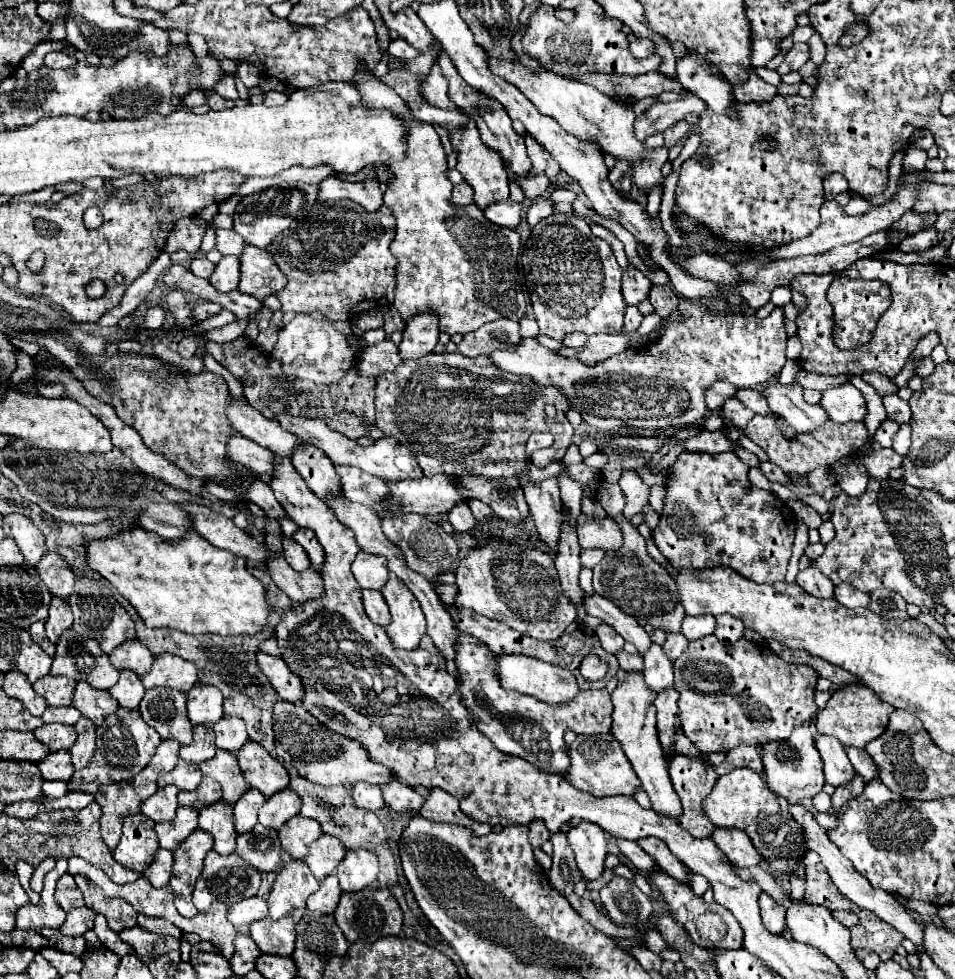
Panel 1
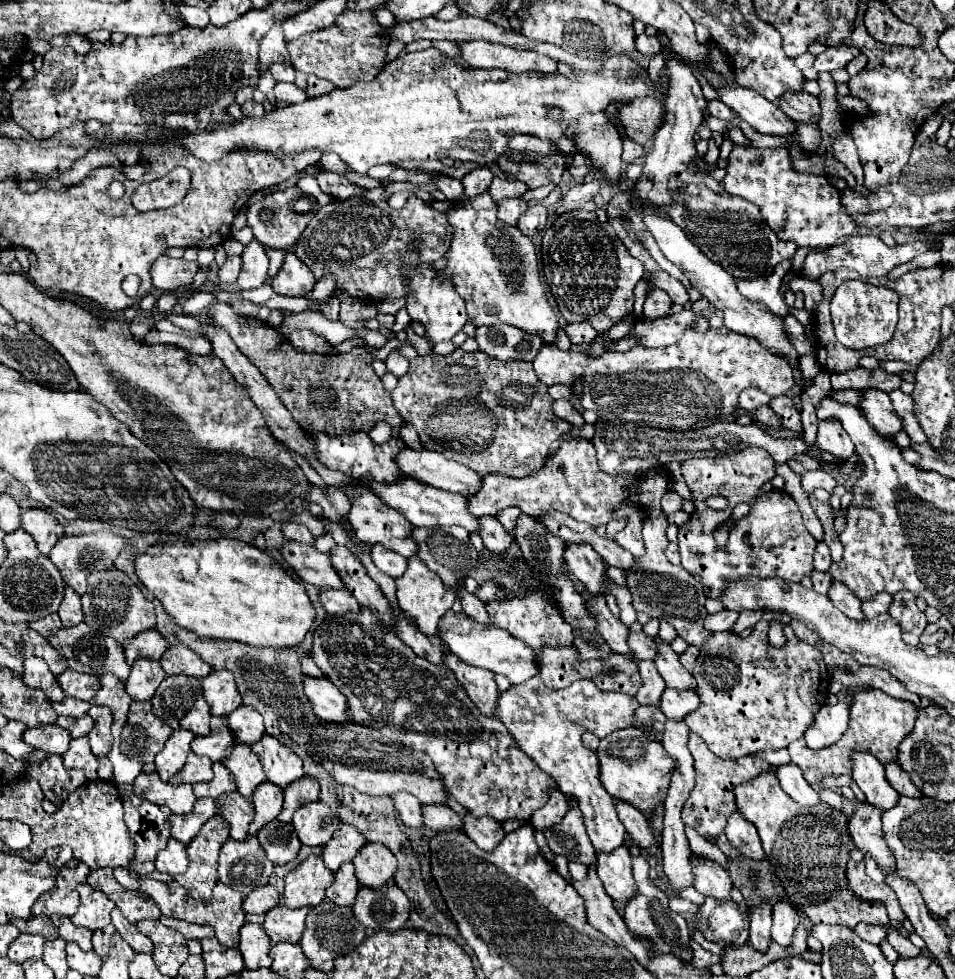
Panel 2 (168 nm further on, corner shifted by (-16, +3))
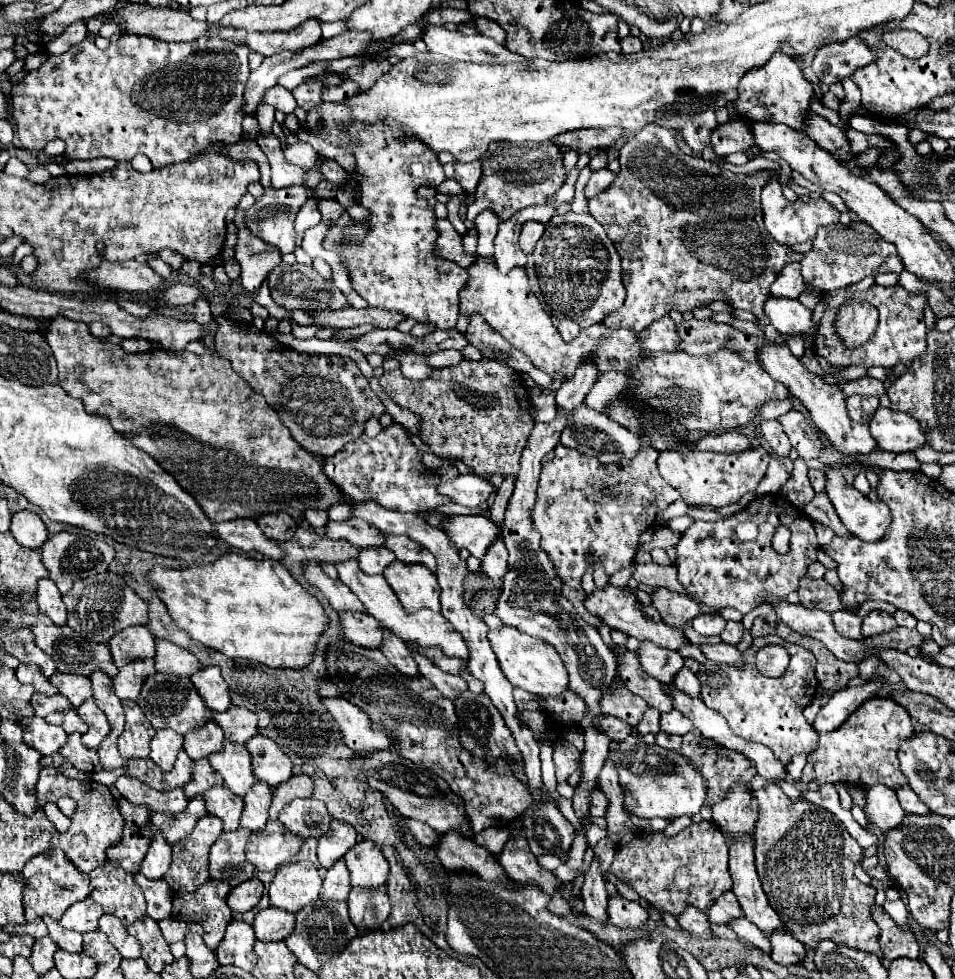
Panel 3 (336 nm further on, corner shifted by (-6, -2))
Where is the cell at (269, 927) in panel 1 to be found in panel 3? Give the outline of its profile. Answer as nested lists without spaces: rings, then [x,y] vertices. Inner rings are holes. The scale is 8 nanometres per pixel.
[[[266,908],[260,910],[254,918],[254,932],[256,938],[262,942],[280,942],[286,940],[286,936],[294,930],[294,914],[278,910],[278,908]]]

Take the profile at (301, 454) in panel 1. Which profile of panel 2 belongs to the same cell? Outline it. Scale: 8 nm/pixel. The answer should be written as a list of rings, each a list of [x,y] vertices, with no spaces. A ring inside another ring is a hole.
[[[366,491],[364,495],[360,495],[360,499],[352,499],[352,511],[348,513],[348,521],[352,523],[352,529],[356,533],[356,537],[364,543],[370,545],[384,545],[390,551],[400,553],[402,557],[412,557],[418,553],[418,543],[412,539],[412,523],[400,515],[396,509],[384,505],[376,495],[372,495],[370,491]]]

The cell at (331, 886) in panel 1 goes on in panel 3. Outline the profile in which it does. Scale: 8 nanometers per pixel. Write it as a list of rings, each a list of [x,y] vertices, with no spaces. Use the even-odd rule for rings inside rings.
[[[338,860],[326,874],[324,886],[322,886],[322,898],[326,900],[340,900],[344,902],[348,898],[352,884],[350,884],[350,874],[348,868],[342,860]]]

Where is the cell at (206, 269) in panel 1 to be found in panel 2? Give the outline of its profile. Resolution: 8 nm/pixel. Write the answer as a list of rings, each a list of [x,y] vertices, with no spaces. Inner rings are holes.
[[[228,257],[224,267],[218,269],[218,277],[222,283],[236,283],[240,269],[242,269],[242,259],[240,257]]]

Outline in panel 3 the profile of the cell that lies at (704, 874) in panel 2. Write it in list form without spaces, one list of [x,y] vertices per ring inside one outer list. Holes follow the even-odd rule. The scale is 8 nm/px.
[[[724,892],[718,900],[714,900],[714,904],[706,910],[706,916],[710,922],[716,924],[726,924],[730,918],[742,918],[744,912],[736,900],[736,896],[732,892]]]

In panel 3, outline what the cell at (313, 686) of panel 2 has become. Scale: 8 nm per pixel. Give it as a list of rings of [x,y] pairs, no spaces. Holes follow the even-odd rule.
[[[322,698],[322,704],[340,726],[342,740],[354,752],[370,752],[370,750],[384,750],[392,746],[390,732],[374,730],[370,718],[350,704],[344,698]]]

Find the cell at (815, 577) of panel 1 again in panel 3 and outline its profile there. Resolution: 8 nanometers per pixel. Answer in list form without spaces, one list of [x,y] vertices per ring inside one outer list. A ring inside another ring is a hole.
[[[836,610],[836,612],[832,612],[830,616],[832,616],[832,620],[834,620],[836,630],[838,630],[844,638],[852,638],[852,640],[862,638],[862,632],[860,632],[862,618],[860,618],[860,616],[856,616],[856,614],[850,612],[850,610]]]

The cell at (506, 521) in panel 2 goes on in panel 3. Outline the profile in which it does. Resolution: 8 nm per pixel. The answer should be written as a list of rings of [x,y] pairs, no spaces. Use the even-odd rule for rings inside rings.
[[[506,476],[504,478],[504,484],[500,486],[500,490],[496,492],[492,504],[490,504],[490,522],[492,524],[502,526],[508,500],[512,496],[512,488],[514,488],[514,476]]]

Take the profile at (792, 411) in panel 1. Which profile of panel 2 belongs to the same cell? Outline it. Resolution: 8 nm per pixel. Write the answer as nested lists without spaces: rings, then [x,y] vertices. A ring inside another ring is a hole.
[[[832,419],[818,421],[818,441],[816,443],[822,451],[832,453],[838,459],[838,463],[844,463],[854,453],[854,447],[848,435],[844,435],[844,429],[840,427],[840,423],[832,423]]]

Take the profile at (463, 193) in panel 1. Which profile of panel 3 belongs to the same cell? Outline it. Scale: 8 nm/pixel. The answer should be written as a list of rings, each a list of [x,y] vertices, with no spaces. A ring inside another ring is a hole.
[[[474,160],[474,162],[468,162],[468,164],[456,162],[454,166],[456,166],[456,180],[458,180],[458,184],[460,184],[468,194],[472,194],[474,188],[478,186],[478,180],[482,178],[480,160]]]

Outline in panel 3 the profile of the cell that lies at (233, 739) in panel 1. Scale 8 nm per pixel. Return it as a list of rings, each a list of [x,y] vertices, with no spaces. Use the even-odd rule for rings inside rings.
[[[230,706],[226,712],[214,712],[214,722],[224,730],[226,740],[244,744],[258,732],[258,718],[244,706]]]

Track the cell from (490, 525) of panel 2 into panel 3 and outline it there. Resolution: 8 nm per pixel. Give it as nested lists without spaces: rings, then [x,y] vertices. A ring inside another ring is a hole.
[[[498,536],[498,540],[494,540],[494,544],[490,544],[490,548],[486,550],[480,570],[492,580],[500,580],[508,572],[508,552],[502,536]]]

